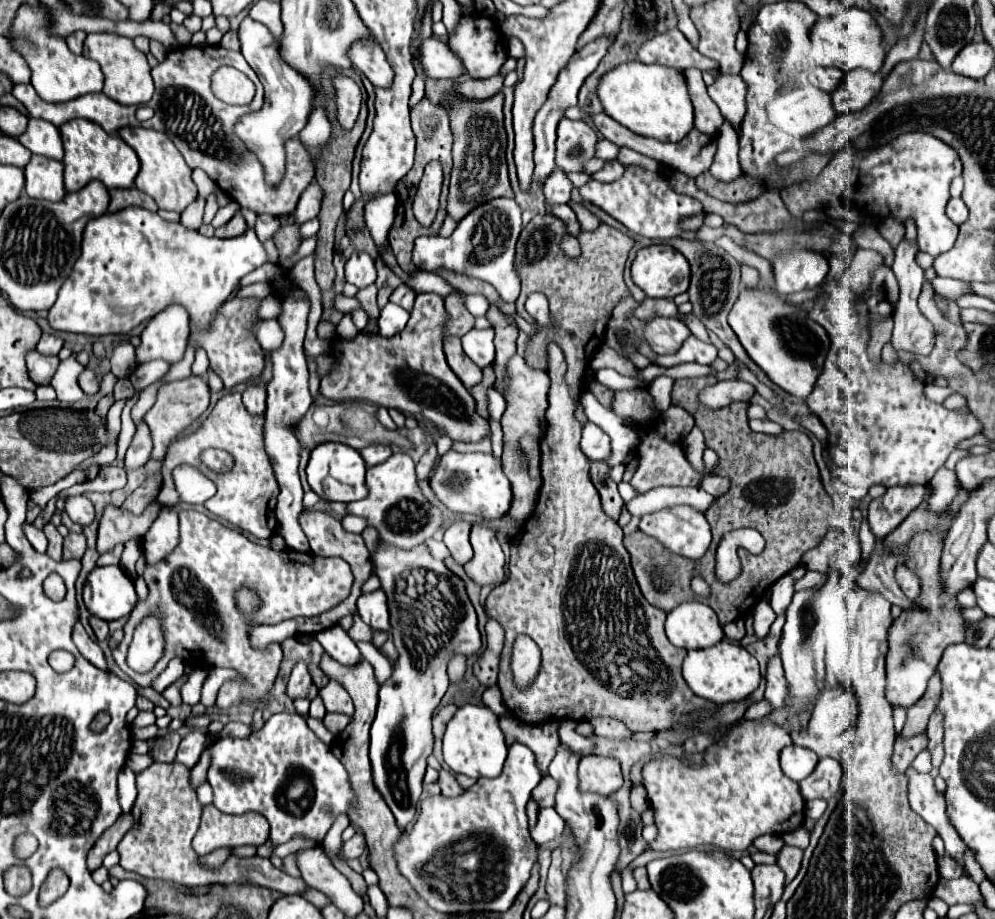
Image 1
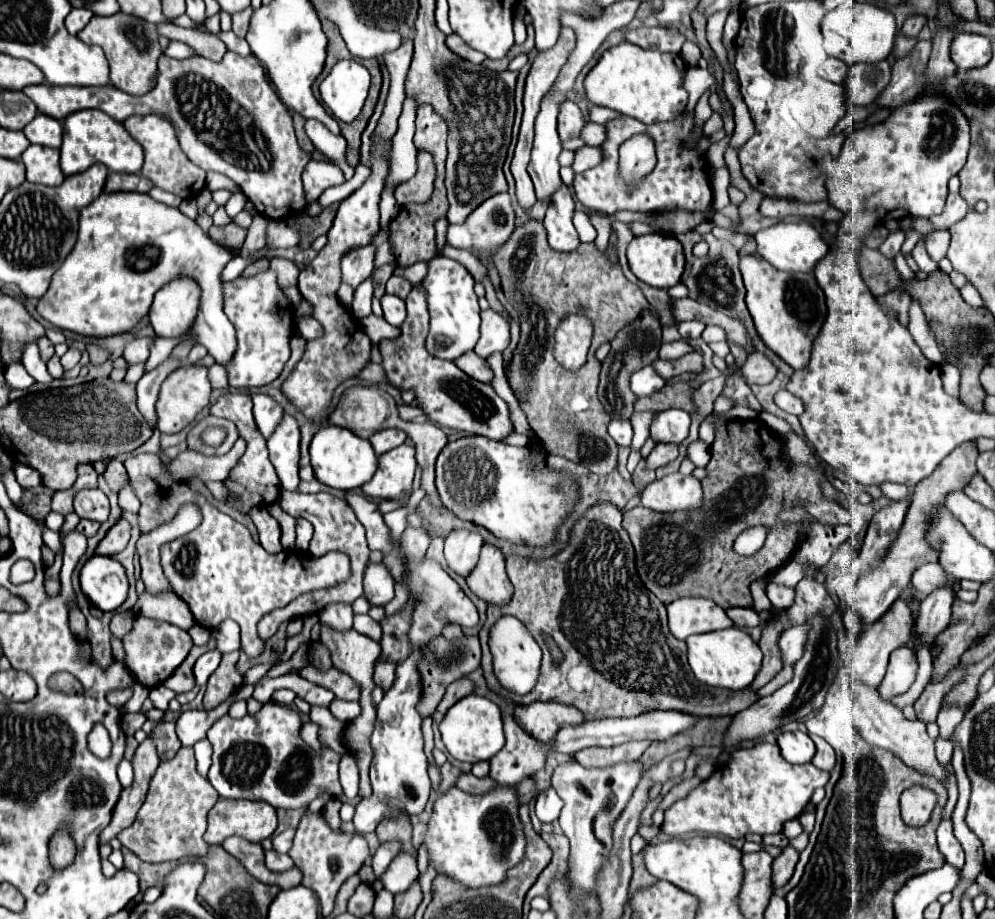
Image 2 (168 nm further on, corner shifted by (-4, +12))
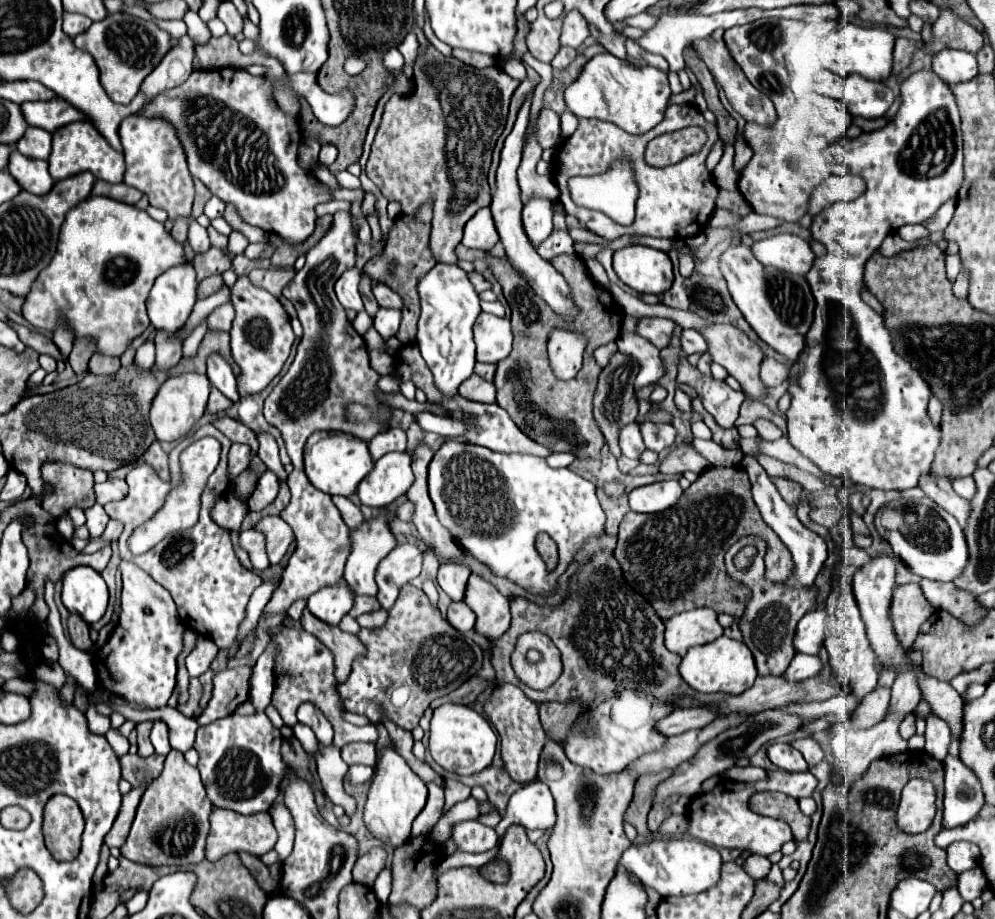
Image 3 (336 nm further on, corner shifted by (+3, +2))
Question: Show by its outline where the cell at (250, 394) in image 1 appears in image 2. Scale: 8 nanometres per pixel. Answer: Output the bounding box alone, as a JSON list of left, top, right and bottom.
[251,394,283,438]

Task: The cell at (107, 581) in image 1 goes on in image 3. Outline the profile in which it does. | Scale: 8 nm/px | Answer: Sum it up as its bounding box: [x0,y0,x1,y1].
[62,566,108,624]

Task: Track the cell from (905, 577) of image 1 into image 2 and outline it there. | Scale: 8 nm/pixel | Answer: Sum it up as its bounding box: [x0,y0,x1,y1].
[911,564,945,596]

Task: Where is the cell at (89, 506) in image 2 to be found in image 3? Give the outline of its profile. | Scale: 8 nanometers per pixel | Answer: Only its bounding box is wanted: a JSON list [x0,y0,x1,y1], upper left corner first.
[84,504,108,538]

